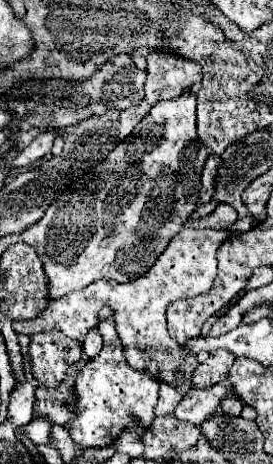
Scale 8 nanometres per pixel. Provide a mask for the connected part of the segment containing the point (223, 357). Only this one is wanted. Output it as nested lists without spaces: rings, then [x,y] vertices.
[[[227,349],[211,351],[209,359],[193,371],[191,387],[193,389],[207,389],[207,387],[213,387],[215,383],[225,381],[229,377],[229,369],[231,369],[233,361],[235,361],[235,355],[229,353]]]

